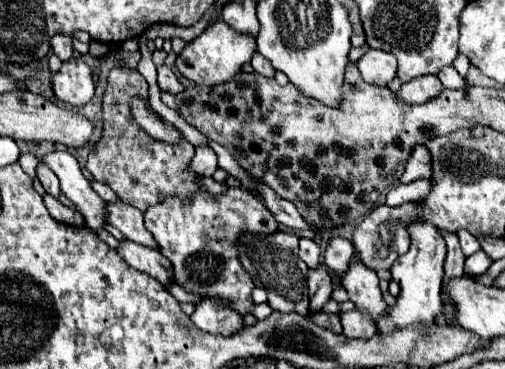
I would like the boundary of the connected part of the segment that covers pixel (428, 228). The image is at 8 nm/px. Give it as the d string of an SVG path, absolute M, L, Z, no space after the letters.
M415 221L409 225L409 235L411 235L411 247L401 259L397 259L391 267L393 281L399 281L401 293L397 297L397 305L389 307L387 315L381 317L379 321L379 331L381 333L391 333L399 327L421 323L431 327L435 323L437 313L443 311L443 301L441 301L441 281L443 281L443 261L445 261L445 241L439 233L439 229L429 223L429 221Z

